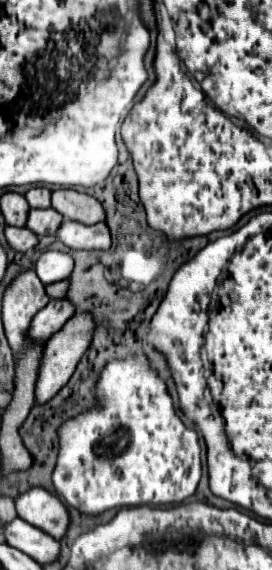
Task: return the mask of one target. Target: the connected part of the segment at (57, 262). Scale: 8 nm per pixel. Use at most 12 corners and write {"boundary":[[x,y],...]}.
{"boundary":[[46,250],[34,264],[44,284],[66,280],[74,268],[68,252]]}

